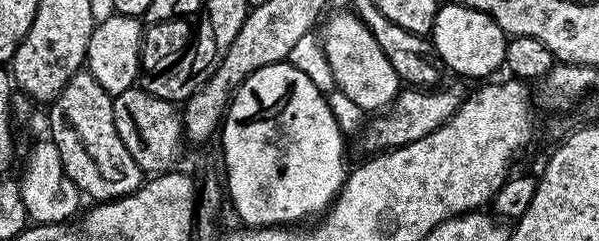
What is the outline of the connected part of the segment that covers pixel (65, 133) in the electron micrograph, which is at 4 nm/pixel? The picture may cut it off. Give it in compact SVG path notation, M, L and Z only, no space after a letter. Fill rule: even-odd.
M81 69L48 107L49 134L60 149L63 169L81 194L86 197L91 195L94 201L109 201L130 195L144 182L144 172L136 161L132 161L132 153L124 149L124 141L120 141L120 133L116 133L113 104L112 96L103 89L100 81L96 81L89 70Z

